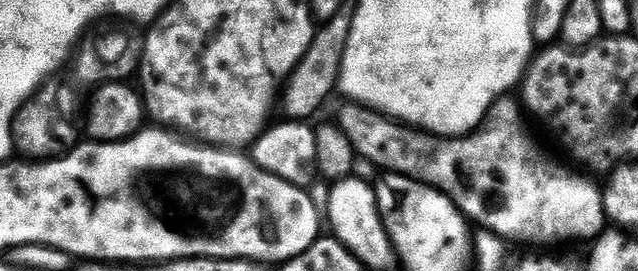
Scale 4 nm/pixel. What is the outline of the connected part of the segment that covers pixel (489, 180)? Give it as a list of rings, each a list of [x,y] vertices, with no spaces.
[[[506,96],[494,102],[491,113],[472,134],[459,138],[452,138],[450,140],[442,140],[440,137],[432,136],[427,132],[422,132],[416,128],[410,128],[396,120],[390,120],[386,115],[378,114],[377,111],[371,110],[369,107],[360,104],[345,104],[345,107],[341,110],[339,128],[345,133],[347,140],[351,140],[353,151],[357,153],[358,159],[365,161],[366,158],[371,165],[378,166],[379,169],[385,170],[384,172],[388,172],[389,174],[400,174],[407,178],[414,178],[416,182],[424,182],[426,186],[436,186],[441,193],[447,194],[453,199],[453,202],[457,205],[457,209],[465,215],[466,219],[469,219],[475,224],[478,222],[476,224],[478,227],[490,230],[493,234],[497,234],[500,238],[506,239],[510,243],[534,242],[534,244],[537,245],[534,247],[549,248],[552,247],[549,246],[552,242],[585,242],[588,238],[590,238],[590,240],[596,239],[607,226],[607,219],[605,216],[605,195],[602,187],[600,185],[597,187],[593,183],[580,178],[579,175],[572,174],[571,171],[564,170],[561,166],[556,166],[556,164],[553,163],[535,143],[533,143],[532,136],[525,131],[526,119],[523,117],[522,107],[518,105],[514,99],[513,103],[511,99],[512,97]]]

